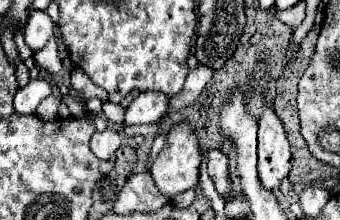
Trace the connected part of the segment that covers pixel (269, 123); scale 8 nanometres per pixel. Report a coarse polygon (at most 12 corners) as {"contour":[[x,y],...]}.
{"contour":[[273,109],[259,119],[257,173],[267,191],[289,175],[293,157]]}

